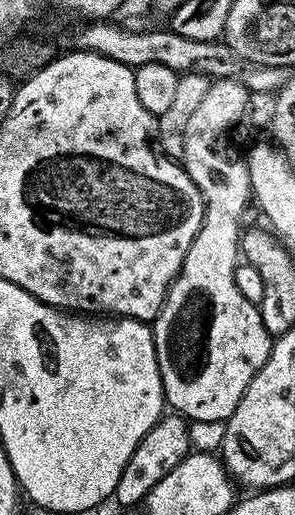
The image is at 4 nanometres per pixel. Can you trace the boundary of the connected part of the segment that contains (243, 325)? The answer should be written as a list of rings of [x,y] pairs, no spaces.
[[[215,79],[210,85],[208,94],[204,96],[204,102],[196,110],[190,135],[184,140],[186,152],[190,155],[184,160],[184,164],[192,177],[193,187],[204,201],[202,224],[198,228],[198,233],[194,235],[192,246],[188,246],[188,254],[178,271],[178,277],[171,282],[170,289],[166,291],[162,309],[158,311],[158,317],[152,321],[152,331],[165,403],[169,407],[171,404],[174,407],[171,409],[177,415],[185,416],[190,422],[199,420],[202,424],[218,425],[225,422],[236,410],[240,398],[244,398],[248,382],[252,382],[254,375],[268,360],[272,343],[268,330],[264,330],[258,305],[248,302],[248,298],[244,298],[244,294],[236,290],[234,278],[234,267],[240,262],[242,211],[245,210],[246,203],[251,203],[252,200],[250,166],[243,159],[244,149],[251,143],[250,99],[252,93],[241,79]]]

